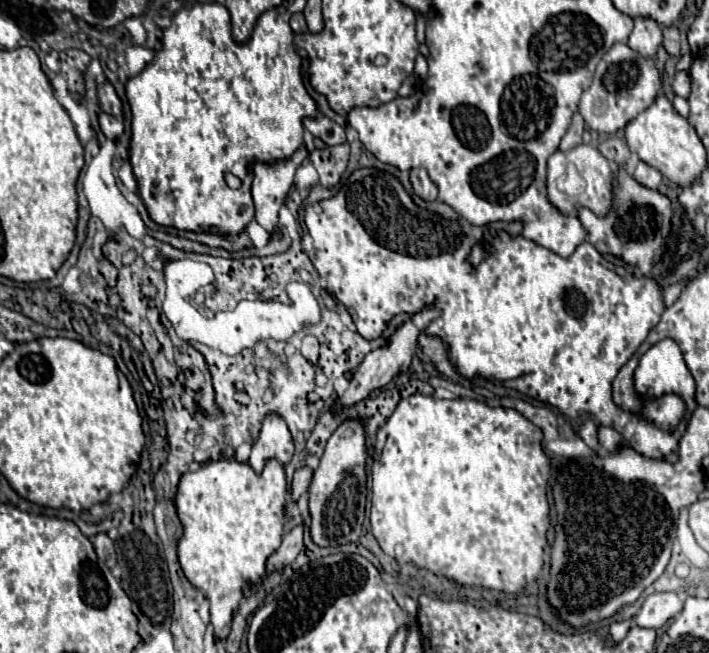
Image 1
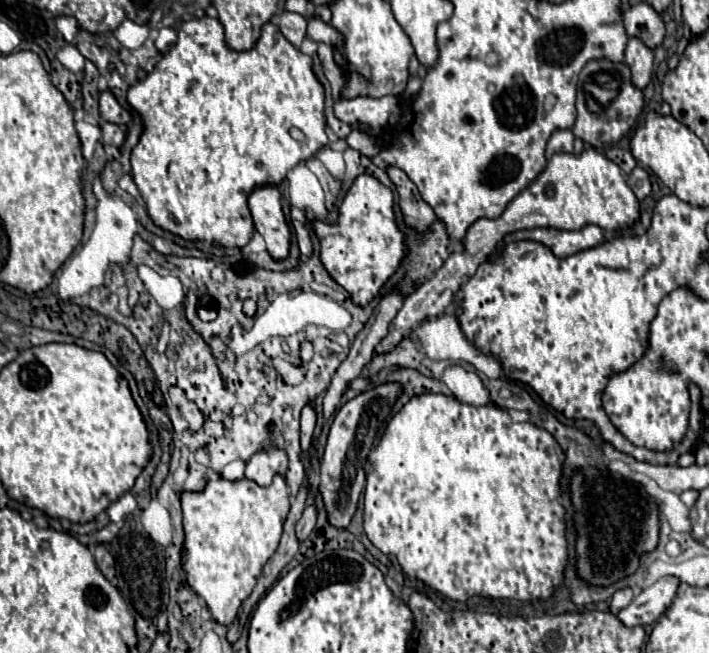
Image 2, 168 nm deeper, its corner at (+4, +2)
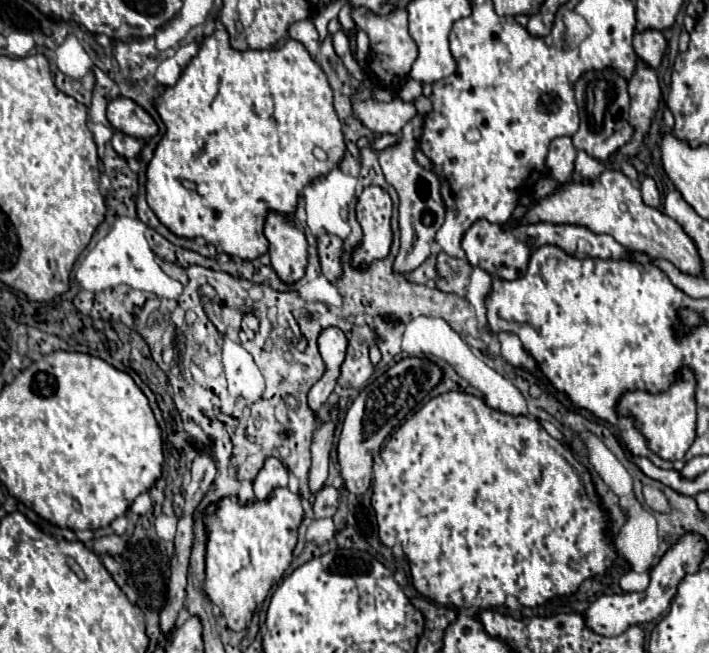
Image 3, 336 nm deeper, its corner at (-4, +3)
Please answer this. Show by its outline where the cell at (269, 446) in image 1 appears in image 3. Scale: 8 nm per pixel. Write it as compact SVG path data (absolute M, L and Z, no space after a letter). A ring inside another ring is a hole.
M267 458L257 478L253 480L255 498L265 500L271 494L271 490L279 486L287 486L287 480L289 480L289 470L283 466L283 462L277 458Z

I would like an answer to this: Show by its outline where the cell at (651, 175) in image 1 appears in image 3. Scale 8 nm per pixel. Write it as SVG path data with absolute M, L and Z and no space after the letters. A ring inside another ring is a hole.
M645 178L645 180L641 182L641 196L643 196L643 202L645 202L647 206L653 206L653 208L659 206L661 196L659 196L659 190L657 190L657 184L655 184L653 178Z

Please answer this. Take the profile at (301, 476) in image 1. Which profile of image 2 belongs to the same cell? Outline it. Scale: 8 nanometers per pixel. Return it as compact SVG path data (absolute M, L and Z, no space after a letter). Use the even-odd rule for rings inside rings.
M311 401L301 411L301 449L303 451L307 451L311 447L311 439L313 439L313 431L315 431L315 421L317 421L317 413L315 413L315 405Z

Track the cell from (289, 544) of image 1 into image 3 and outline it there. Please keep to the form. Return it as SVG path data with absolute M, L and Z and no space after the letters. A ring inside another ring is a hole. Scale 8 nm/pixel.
M325 486L313 504L313 512L315 518L331 518L337 512L337 504L339 504L339 494L333 486Z

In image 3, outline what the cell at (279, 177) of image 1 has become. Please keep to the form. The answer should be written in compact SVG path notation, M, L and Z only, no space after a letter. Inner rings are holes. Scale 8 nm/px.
M271 210L265 218L265 236L269 240L271 264L279 278L297 282L307 266L307 240L289 214Z

